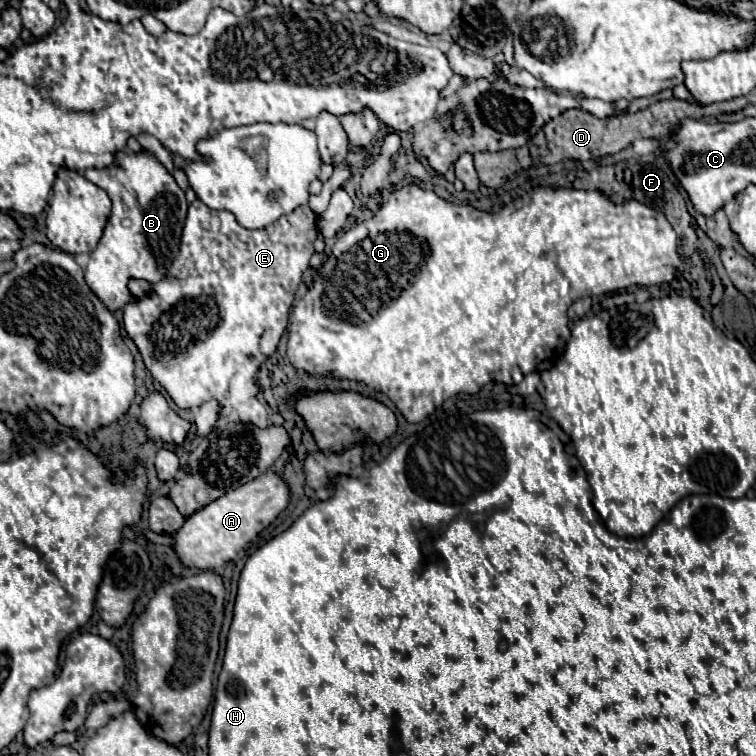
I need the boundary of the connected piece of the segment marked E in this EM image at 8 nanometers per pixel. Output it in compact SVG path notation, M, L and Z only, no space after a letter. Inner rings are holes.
M198 199L188 207L180 255L174 259L168 275L156 287L150 287L146 281L130 281L128 287L140 301L124 307L124 329L128 337L136 343L154 383L164 387L178 409L198 409L206 401L216 399L220 405L218 417L228 419L238 415L238 421L242 423L260 429L268 427L268 413L258 401L258 373L276 353L288 327L290 307L302 273L314 255L316 237L316 213L308 205L294 209L290 215L256 231L244 229L230 211L212 211ZM148 289L154 291L152 297L146 295Z

